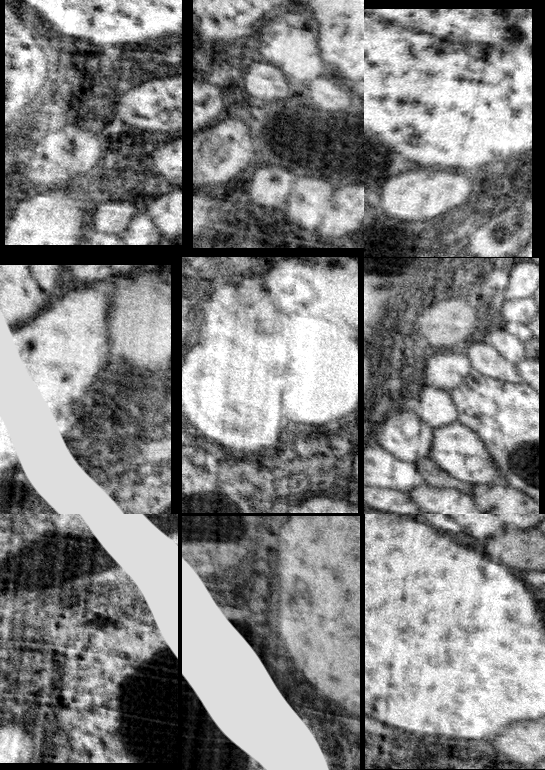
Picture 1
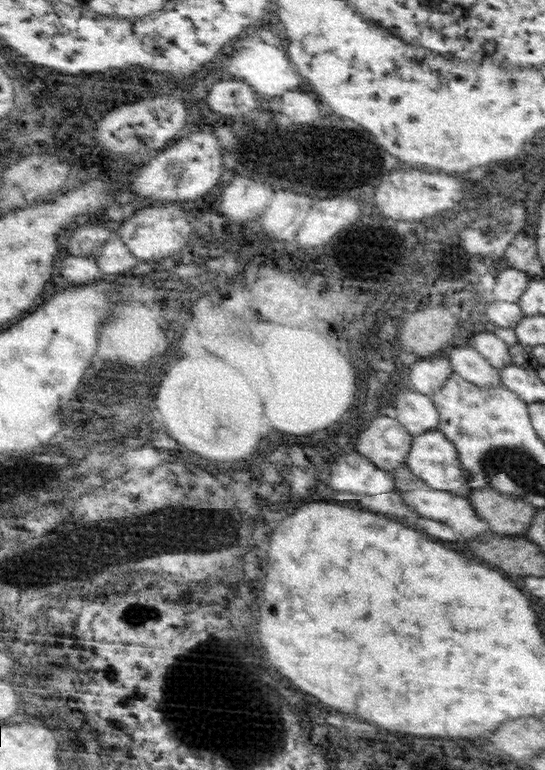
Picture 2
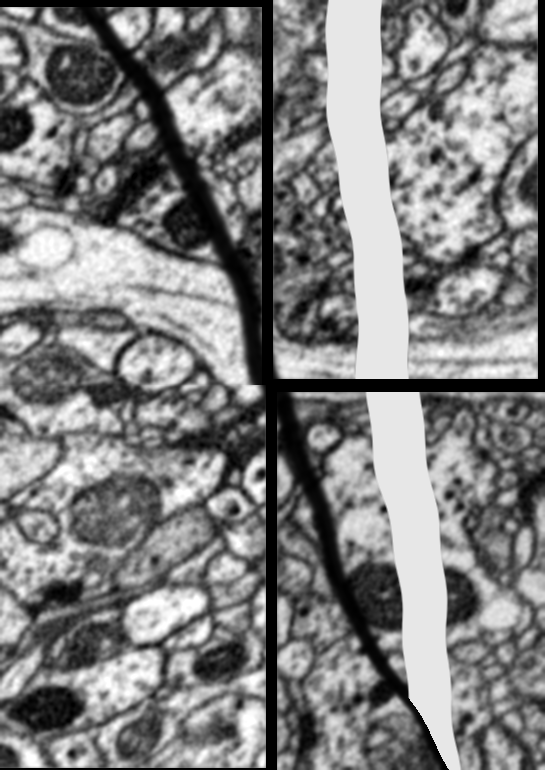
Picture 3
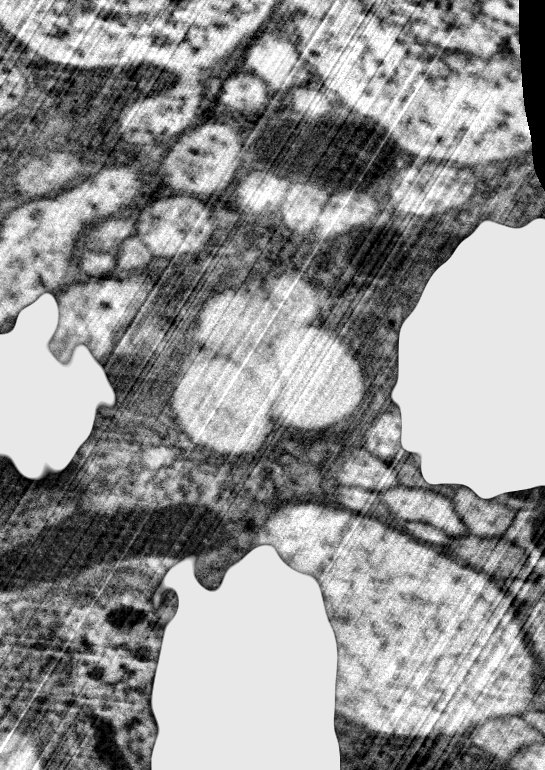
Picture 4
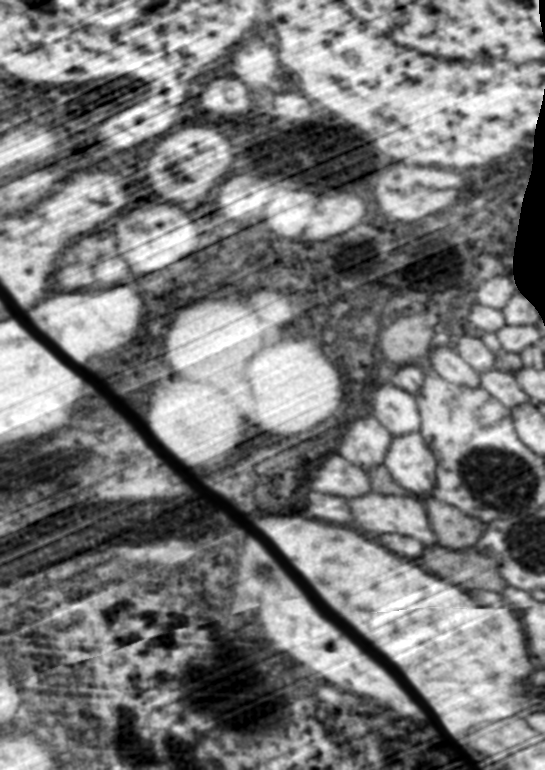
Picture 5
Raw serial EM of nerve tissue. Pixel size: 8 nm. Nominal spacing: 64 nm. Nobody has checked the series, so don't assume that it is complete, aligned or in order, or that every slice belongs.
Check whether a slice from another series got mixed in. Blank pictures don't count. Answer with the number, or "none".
3

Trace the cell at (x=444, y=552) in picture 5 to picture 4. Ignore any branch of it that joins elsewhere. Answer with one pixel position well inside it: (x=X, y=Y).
(x=496, y=556)

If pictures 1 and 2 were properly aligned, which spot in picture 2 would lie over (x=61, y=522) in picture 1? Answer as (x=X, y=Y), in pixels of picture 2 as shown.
(x=74, y=520)

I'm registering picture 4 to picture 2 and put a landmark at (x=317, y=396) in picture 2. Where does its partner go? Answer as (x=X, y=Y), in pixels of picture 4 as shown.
(x=328, y=393)

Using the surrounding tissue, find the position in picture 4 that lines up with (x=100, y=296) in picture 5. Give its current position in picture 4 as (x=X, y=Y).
(x=128, y=280)

